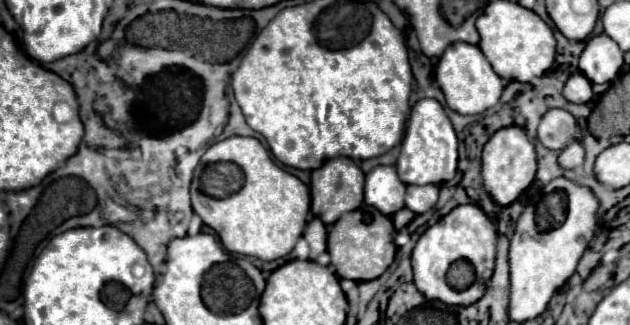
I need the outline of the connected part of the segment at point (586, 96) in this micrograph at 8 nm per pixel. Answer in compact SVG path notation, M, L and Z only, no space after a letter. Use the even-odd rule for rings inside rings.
M575 73L569 77L569 81L565 83L565 91L563 91L565 99L571 103L589 103L593 99L593 91L591 91L591 81L585 79L583 73Z

